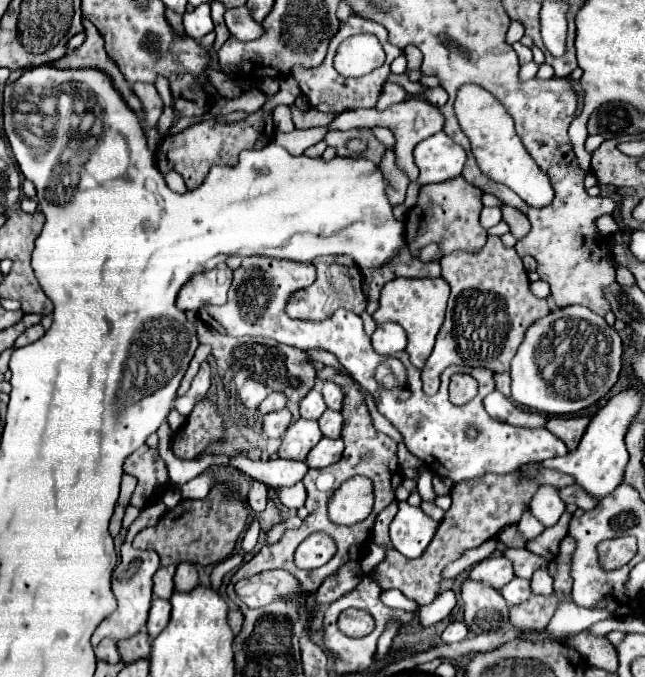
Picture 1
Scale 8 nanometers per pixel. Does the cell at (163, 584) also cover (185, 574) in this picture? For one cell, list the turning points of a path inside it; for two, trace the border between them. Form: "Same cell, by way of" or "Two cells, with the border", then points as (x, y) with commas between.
Two cells, with the border (175, 591), (174, 575), (177, 566)

